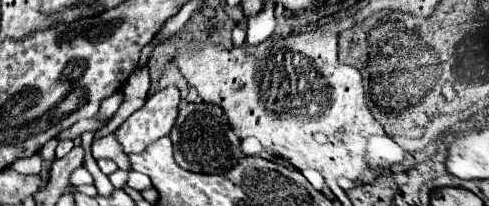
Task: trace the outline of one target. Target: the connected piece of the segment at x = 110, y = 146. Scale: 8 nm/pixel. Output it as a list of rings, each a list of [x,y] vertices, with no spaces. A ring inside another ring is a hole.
[[[114,133],[108,135],[108,137],[102,137],[102,139],[98,139],[98,141],[92,143],[92,157],[94,157],[96,161],[102,159],[102,157],[112,159],[120,169],[124,169],[124,171],[132,171],[130,161],[128,161],[128,157],[120,151],[120,143],[116,143]]]

